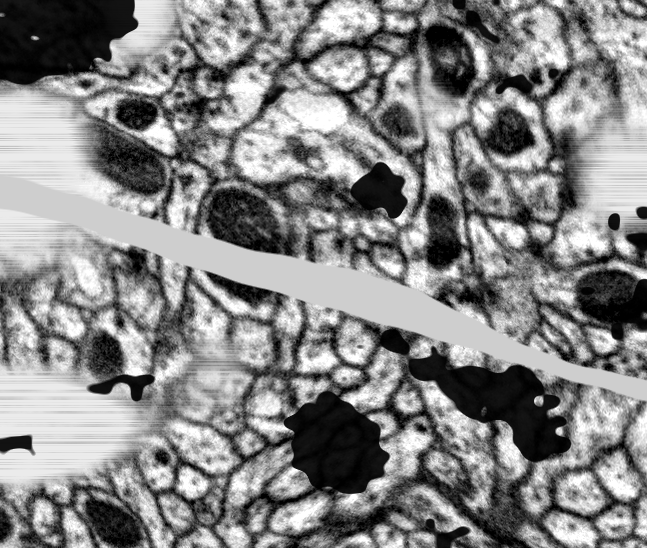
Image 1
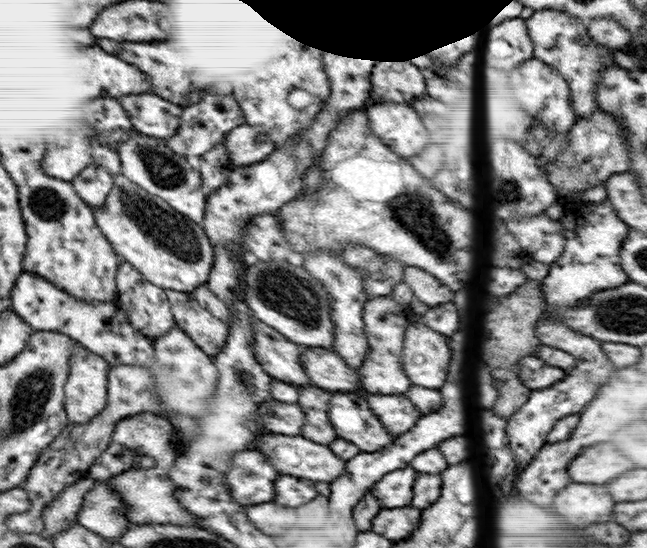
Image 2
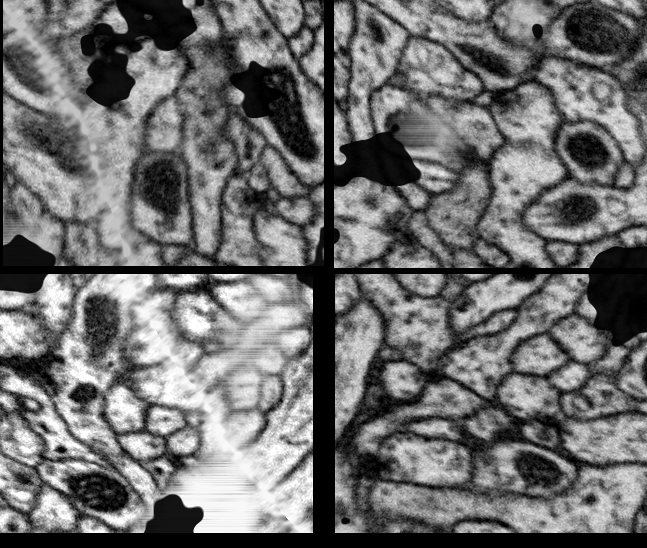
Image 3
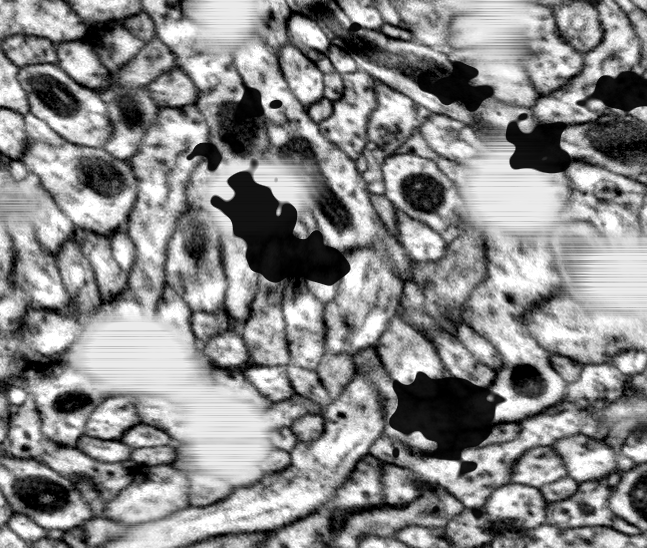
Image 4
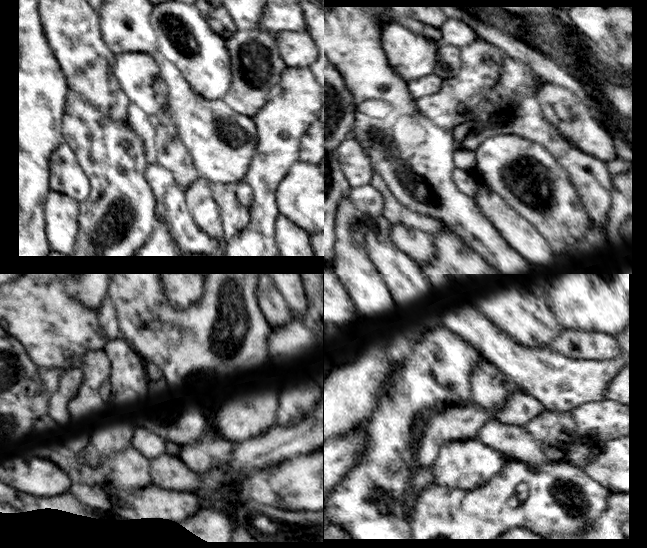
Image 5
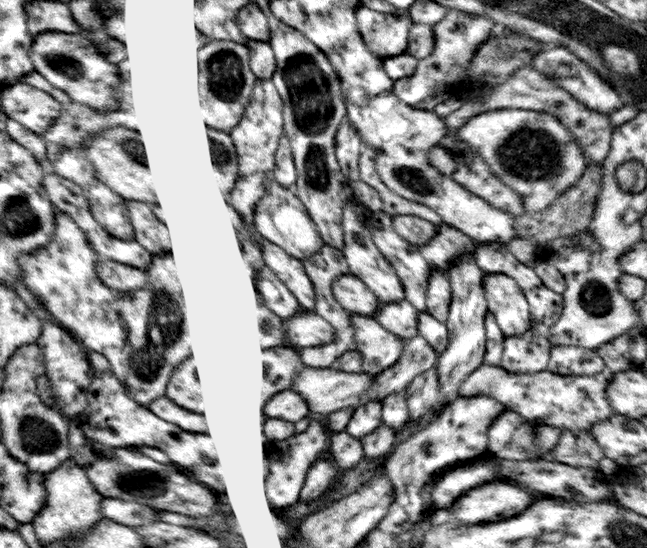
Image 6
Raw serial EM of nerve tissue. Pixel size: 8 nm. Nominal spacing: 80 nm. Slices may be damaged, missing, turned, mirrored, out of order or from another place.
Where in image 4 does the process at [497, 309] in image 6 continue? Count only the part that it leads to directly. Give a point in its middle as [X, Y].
[410, 359]

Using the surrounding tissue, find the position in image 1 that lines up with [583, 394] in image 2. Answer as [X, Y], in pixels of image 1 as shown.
[572, 400]

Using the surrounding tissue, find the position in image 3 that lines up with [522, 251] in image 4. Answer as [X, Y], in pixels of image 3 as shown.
[532, 163]

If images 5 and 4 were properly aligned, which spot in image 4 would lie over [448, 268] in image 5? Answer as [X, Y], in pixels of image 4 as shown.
[351, 295]

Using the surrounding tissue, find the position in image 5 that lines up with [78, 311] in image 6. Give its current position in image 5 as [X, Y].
[147, 326]

